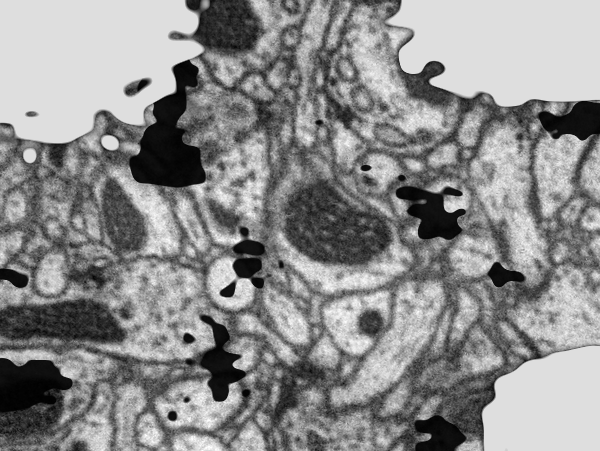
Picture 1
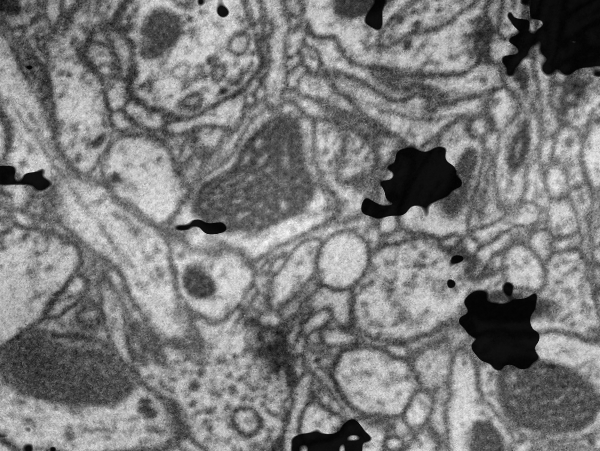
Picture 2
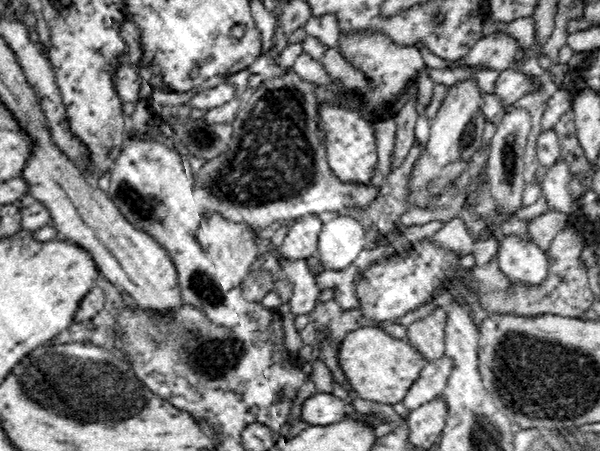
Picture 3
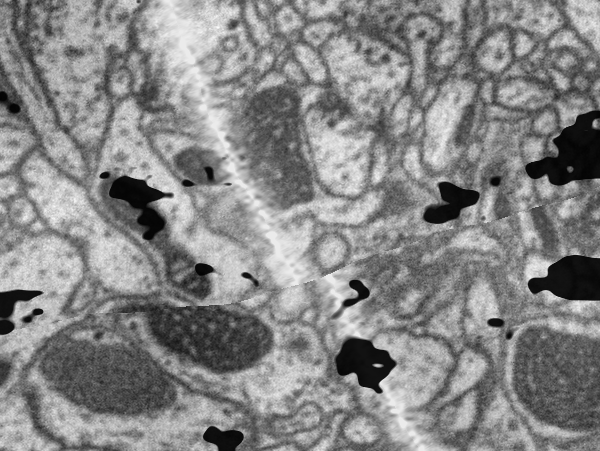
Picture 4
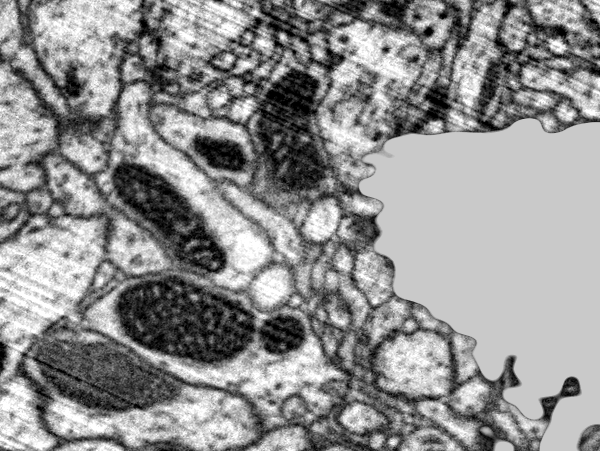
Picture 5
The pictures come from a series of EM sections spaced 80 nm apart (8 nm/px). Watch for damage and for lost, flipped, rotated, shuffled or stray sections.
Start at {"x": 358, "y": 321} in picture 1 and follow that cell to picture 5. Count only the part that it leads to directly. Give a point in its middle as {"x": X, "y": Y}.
{"x": 150, "y": 181}

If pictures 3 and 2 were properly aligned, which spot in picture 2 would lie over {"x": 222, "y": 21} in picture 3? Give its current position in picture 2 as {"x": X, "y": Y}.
{"x": 228, "y": 37}

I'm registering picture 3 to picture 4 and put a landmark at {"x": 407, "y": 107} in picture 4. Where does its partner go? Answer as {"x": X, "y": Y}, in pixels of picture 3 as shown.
{"x": 421, "y": 95}

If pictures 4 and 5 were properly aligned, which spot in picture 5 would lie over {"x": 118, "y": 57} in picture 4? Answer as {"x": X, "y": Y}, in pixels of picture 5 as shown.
{"x": 120, "y": 42}

